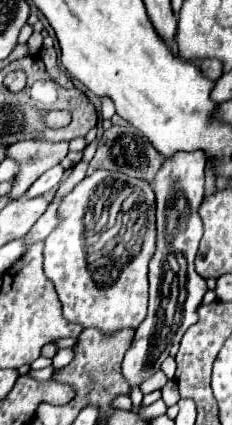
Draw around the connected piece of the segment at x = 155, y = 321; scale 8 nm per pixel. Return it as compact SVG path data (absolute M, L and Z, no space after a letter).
M201 150L179 152L171 160L165 160L153 180L157 198L157 248L149 262L149 312L139 324L123 360L123 376L129 380L129 386L139 386L153 376L169 356L175 334L183 338L187 328L197 322L197 308L207 292L205 280L193 266L203 236L203 224L197 216L197 208L203 200L203 184L205 154Z

